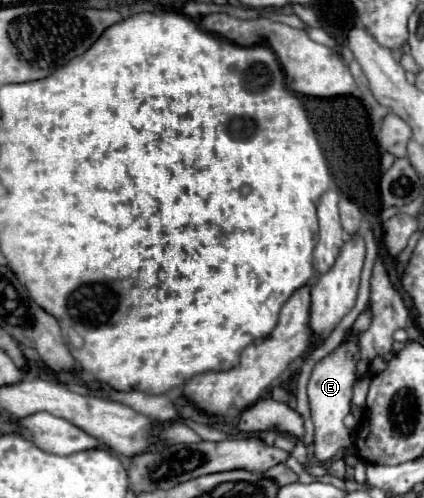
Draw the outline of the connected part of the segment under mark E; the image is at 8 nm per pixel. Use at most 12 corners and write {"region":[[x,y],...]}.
{"region":[[350,337],[316,363],[308,381],[314,457],[352,445],[344,425],[356,383]]}

